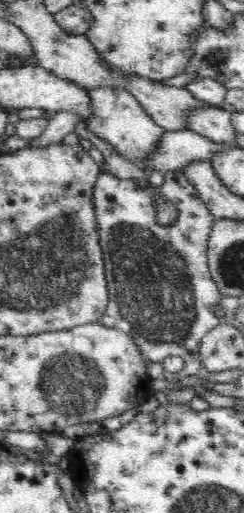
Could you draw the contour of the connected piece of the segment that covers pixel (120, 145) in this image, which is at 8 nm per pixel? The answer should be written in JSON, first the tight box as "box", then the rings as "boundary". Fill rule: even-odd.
{"box":[88,86,164,163],"boundary":[[[98,86],[89,91],[90,98],[92,98],[92,106],[94,106],[94,117],[88,119],[88,126],[91,131],[100,135],[110,145],[114,145],[116,150],[126,156],[128,160],[135,163],[136,160],[141,160],[148,152],[151,152],[156,143],[160,141],[160,137],[164,135],[164,129],[156,125],[150,116],[142,109],[140,102],[134,98],[132,92],[128,91],[124,86]]]}

